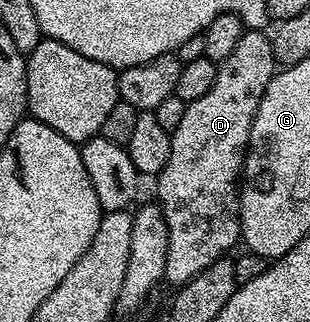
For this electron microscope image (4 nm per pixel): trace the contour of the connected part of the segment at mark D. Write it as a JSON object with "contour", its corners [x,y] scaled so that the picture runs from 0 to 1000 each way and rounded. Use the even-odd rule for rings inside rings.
{"contour":[[[816,90],[816,112],[784,99],[790,124],[771,118],[777,137],[761,137],[752,174],[732,174],[739,199],[713,196],[726,211],[700,208],[694,258],[700,273],[681,267],[648,304],[606,320],[597,332],[590,370],[577,379],[552,416],[552,435],[571,435],[571,497],[761,497],[781,488],[800,457],[803,422],[816,398],[819,360],[832,342],[832,323],[858,286],[861,267],[894,217],[894,196],[884,180],[877,121],[858,96]]]}

